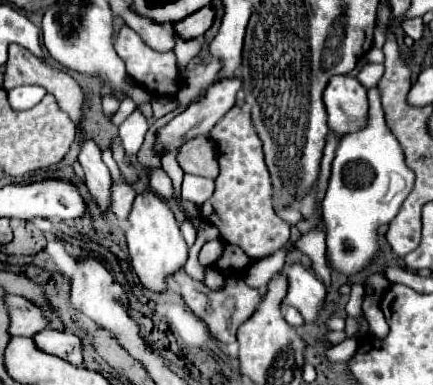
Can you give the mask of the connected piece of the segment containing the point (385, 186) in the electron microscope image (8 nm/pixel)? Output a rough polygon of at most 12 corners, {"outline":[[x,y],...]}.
{"outline":[[369,90],[323,200],[327,260],[357,276],[415,182]]}

